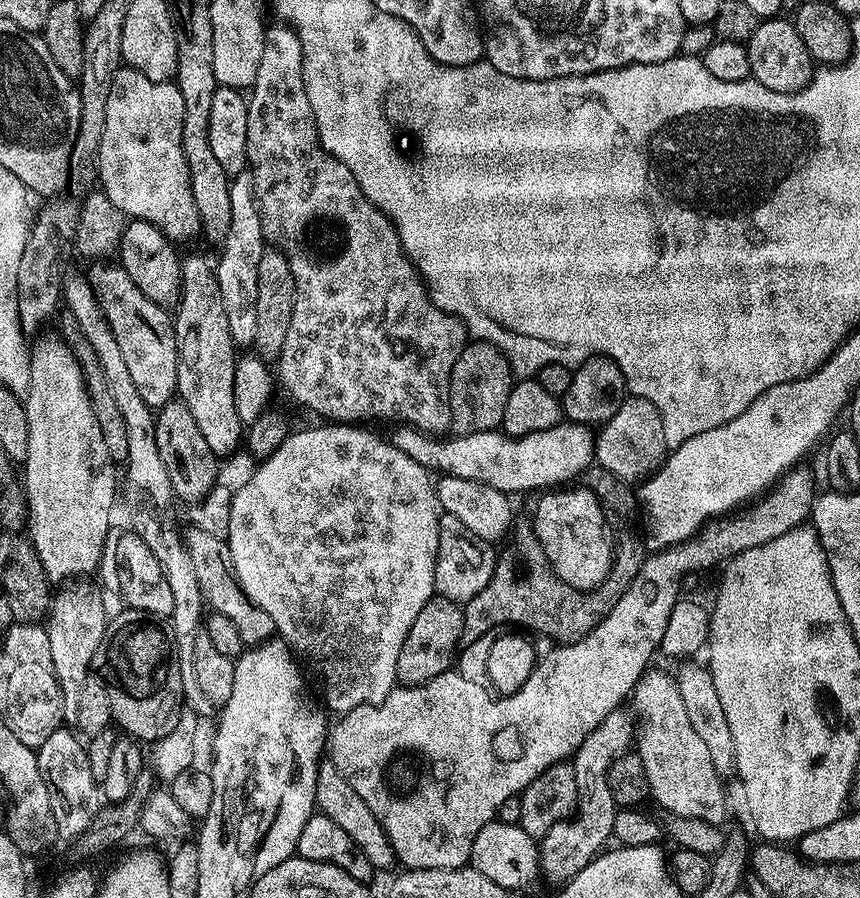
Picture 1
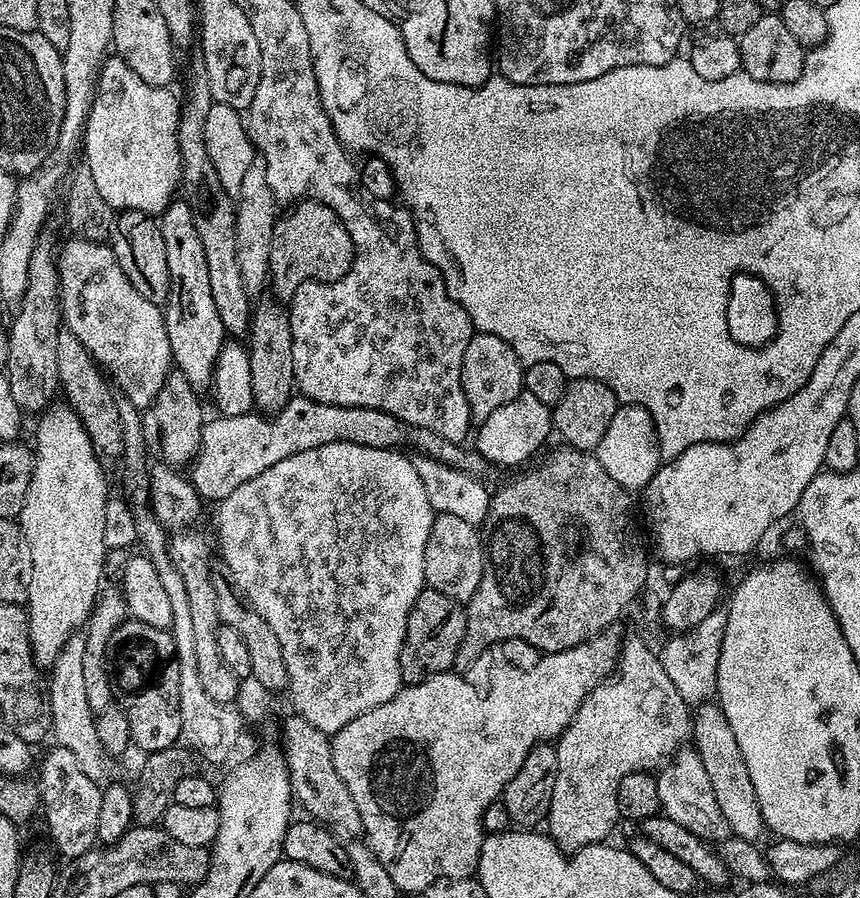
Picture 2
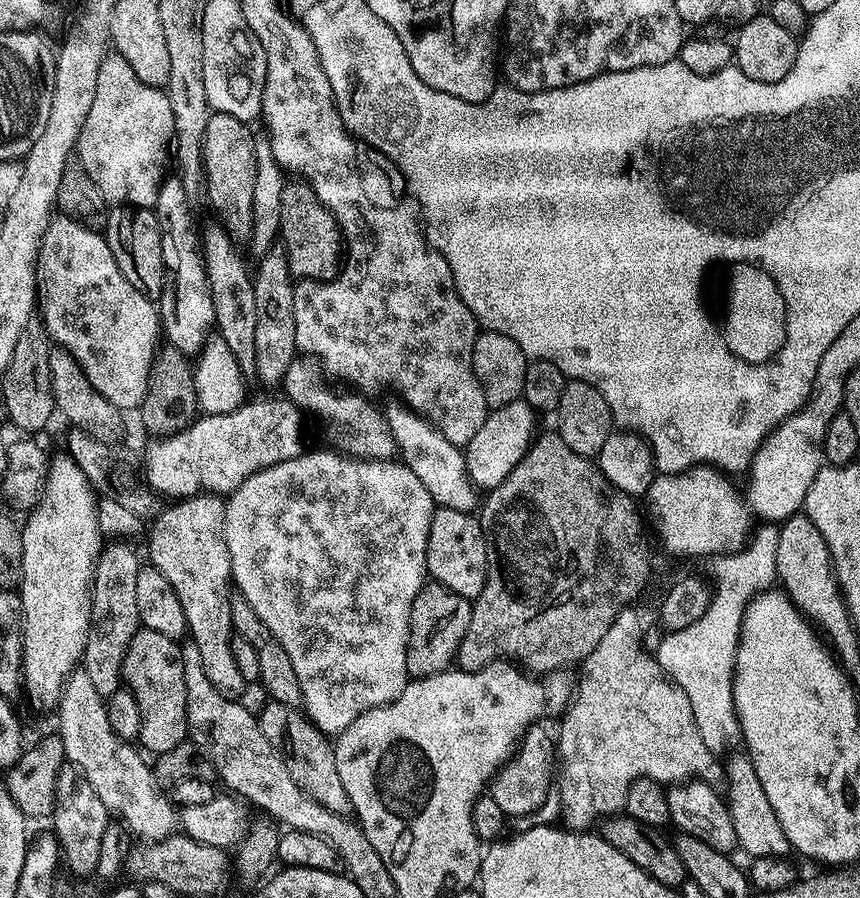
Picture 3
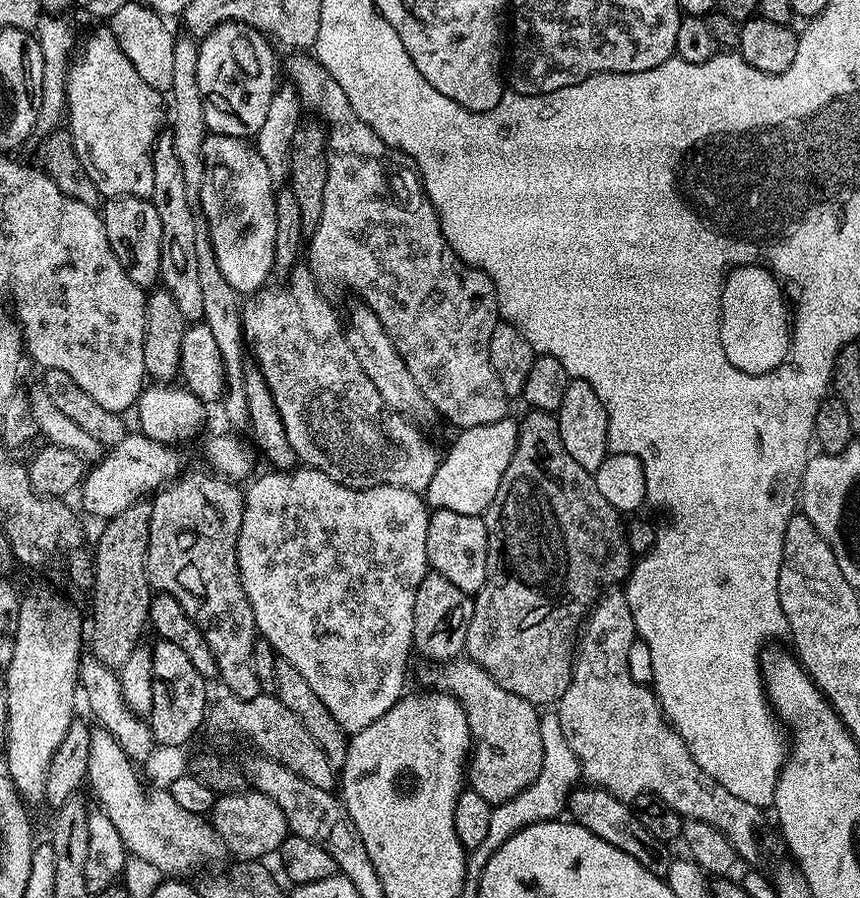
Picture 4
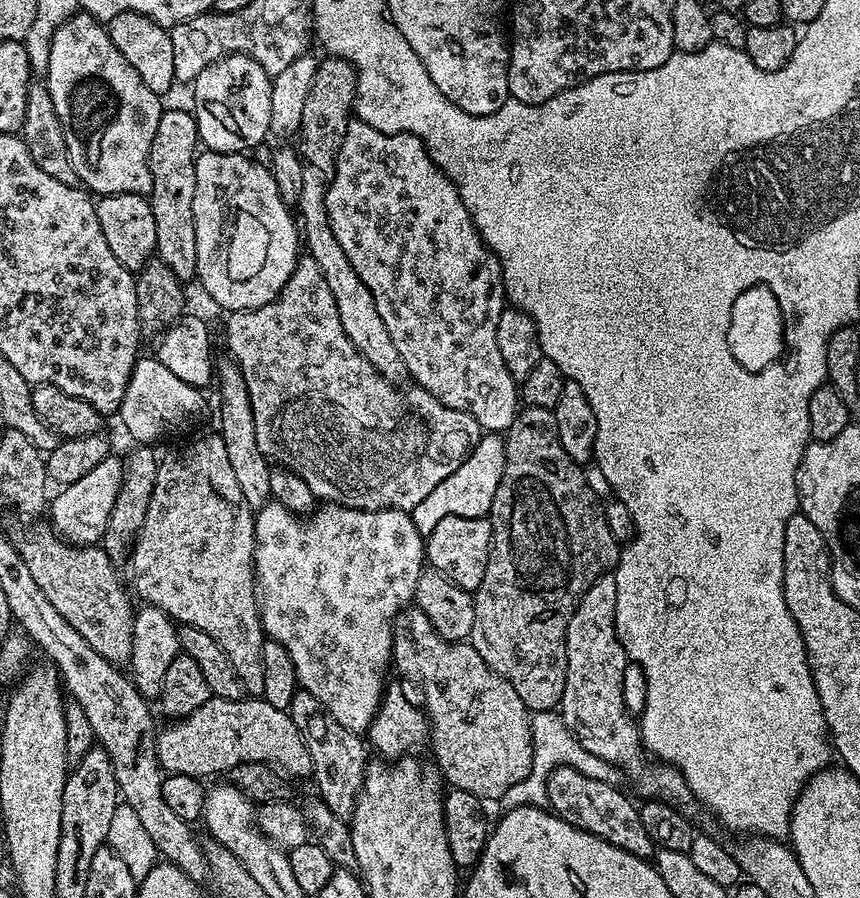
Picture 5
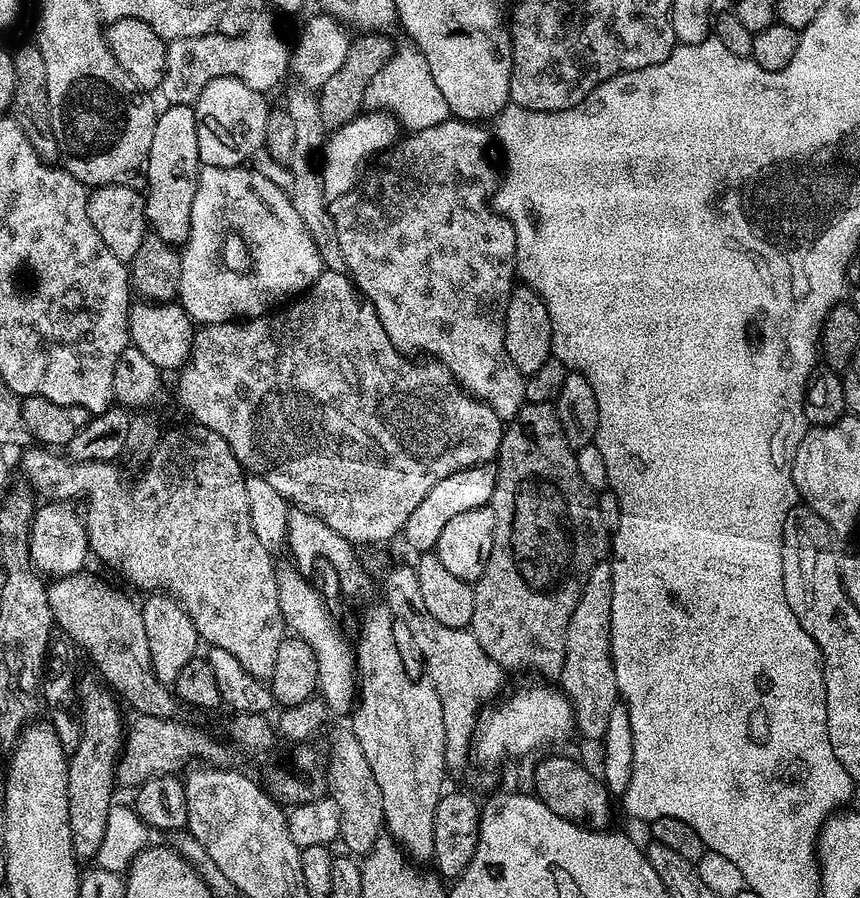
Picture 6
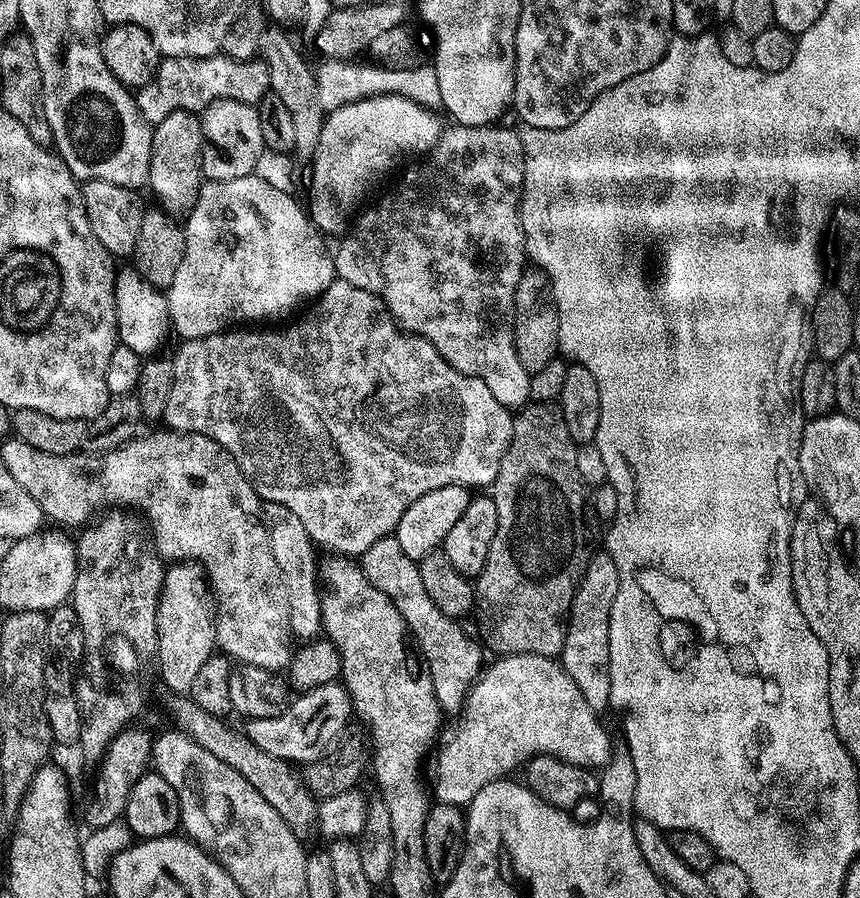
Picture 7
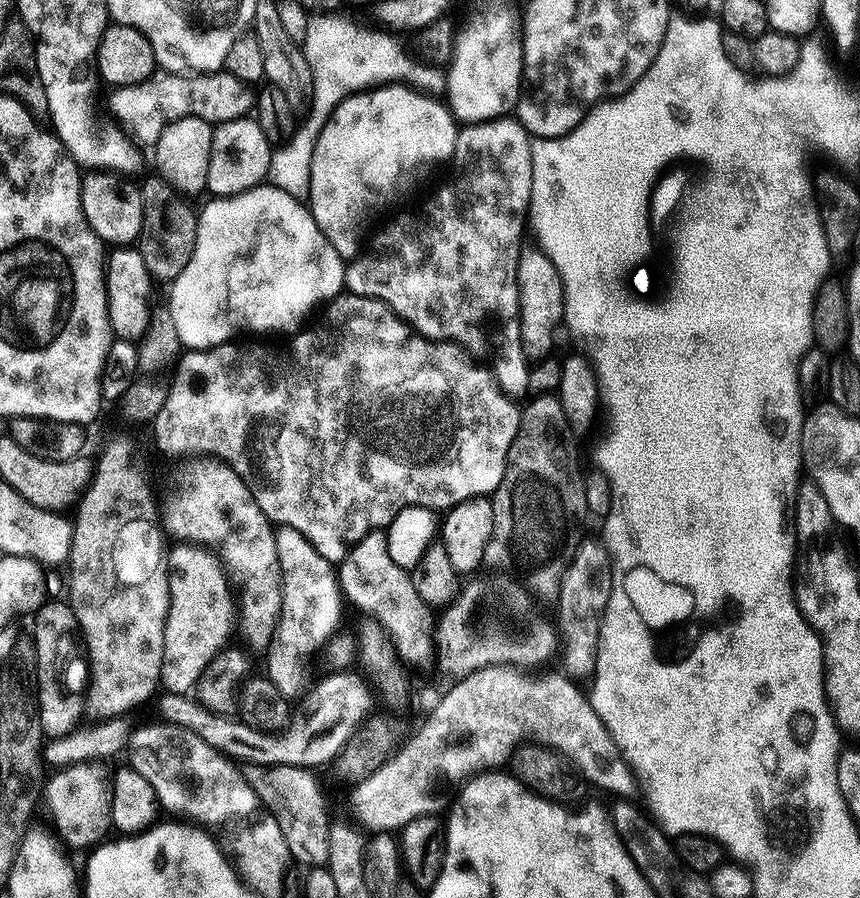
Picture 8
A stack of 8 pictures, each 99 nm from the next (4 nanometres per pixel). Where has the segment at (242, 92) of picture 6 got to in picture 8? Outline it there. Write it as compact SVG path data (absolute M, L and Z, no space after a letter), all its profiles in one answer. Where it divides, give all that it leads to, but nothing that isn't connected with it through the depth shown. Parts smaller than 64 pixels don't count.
M241 118L215 125L212 129L207 191L212 192L213 197L233 196L265 183L268 180L269 155L270 142L256 119Z

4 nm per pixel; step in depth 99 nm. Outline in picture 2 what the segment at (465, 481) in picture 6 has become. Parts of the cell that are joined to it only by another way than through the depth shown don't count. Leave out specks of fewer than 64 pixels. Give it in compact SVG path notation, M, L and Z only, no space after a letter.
M519 392L513 400L506 402L506 406L498 406L498 410L490 414L490 418L479 421L474 432L475 451L479 452L489 465L501 464L504 468L519 469L533 459L531 456L547 442L548 435L553 435L552 414L553 409L549 404L534 398L534 394Z

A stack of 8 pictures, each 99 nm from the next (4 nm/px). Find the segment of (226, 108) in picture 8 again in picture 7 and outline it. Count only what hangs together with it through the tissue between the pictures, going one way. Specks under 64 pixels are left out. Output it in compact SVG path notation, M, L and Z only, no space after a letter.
M223 54L206 58L169 56L161 59L156 67L156 76L135 93L135 98L145 120L155 126L171 112L203 113L216 100L233 100L256 106L269 90L268 66L263 59L232 60Z

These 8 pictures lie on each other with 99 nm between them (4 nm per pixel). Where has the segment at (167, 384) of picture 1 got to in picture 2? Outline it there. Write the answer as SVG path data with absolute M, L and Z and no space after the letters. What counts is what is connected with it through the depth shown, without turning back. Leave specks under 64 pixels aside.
M75 239L66 241L64 248L62 244L58 252L63 327L72 332L82 342L82 346L91 354L93 360L106 369L111 383L133 406L141 410L148 408L150 402L158 398L158 390L162 390L168 373L174 368L170 338L166 334L166 322L161 305L150 302L150 298L142 298L142 294L134 290L130 278L126 278L122 266L118 266L118 258L107 243L99 240Z

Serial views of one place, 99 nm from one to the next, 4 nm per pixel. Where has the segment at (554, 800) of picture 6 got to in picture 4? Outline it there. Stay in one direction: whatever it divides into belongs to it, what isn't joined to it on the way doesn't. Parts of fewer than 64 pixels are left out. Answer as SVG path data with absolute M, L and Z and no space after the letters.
M576 786L569 791L567 815L572 815L569 817L586 830L590 830L590 834L602 838L602 842L610 842L610 846L618 846L622 854L630 854L630 858L634 858L634 862L640 863L641 866L646 866L650 874L661 878L667 877L674 856L664 849L667 848L665 841L654 838L654 834L650 834L650 830L646 830L646 826L638 822L635 811L625 801L614 798L614 794L601 788L583 787Z

